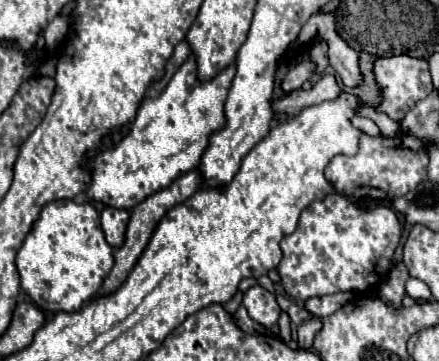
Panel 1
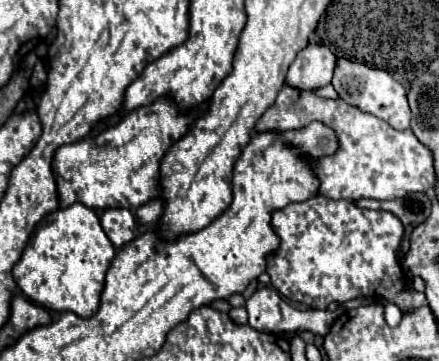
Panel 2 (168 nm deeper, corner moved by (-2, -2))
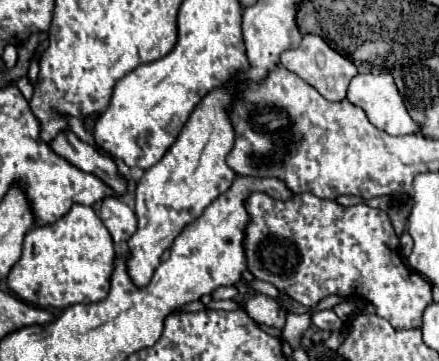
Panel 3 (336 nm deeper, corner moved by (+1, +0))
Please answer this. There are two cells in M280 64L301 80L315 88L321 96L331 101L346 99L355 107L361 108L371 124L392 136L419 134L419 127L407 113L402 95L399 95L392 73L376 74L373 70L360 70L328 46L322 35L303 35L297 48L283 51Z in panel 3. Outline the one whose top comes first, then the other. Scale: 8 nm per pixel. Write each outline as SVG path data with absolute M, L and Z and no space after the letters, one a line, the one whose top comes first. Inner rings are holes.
M321 34L303 35L301 44L297 48L282 52L280 64L287 70L290 70L290 72L293 72L293 74L299 76L309 86L315 88L315 91L319 92L321 96L331 101L345 99L350 80L352 80L353 76L356 76L356 73L361 71L348 58L344 58L336 50L331 49Z
M373 70L356 73L348 85L345 99L355 107L361 108L371 124L392 136L419 134L419 127L407 113L402 95L399 95L392 73L376 74Z

